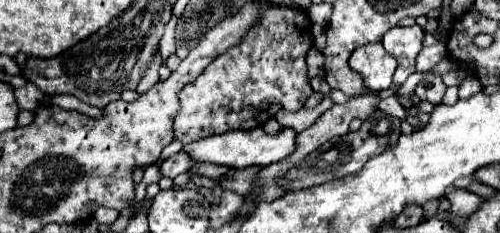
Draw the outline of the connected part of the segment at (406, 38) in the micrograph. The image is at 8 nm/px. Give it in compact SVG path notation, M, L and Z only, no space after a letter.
M418 24L410 28L396 26L390 32L386 32L382 44L386 52L398 60L398 68L394 72L394 84L402 84L414 72L416 56L422 50L422 38L424 30Z

